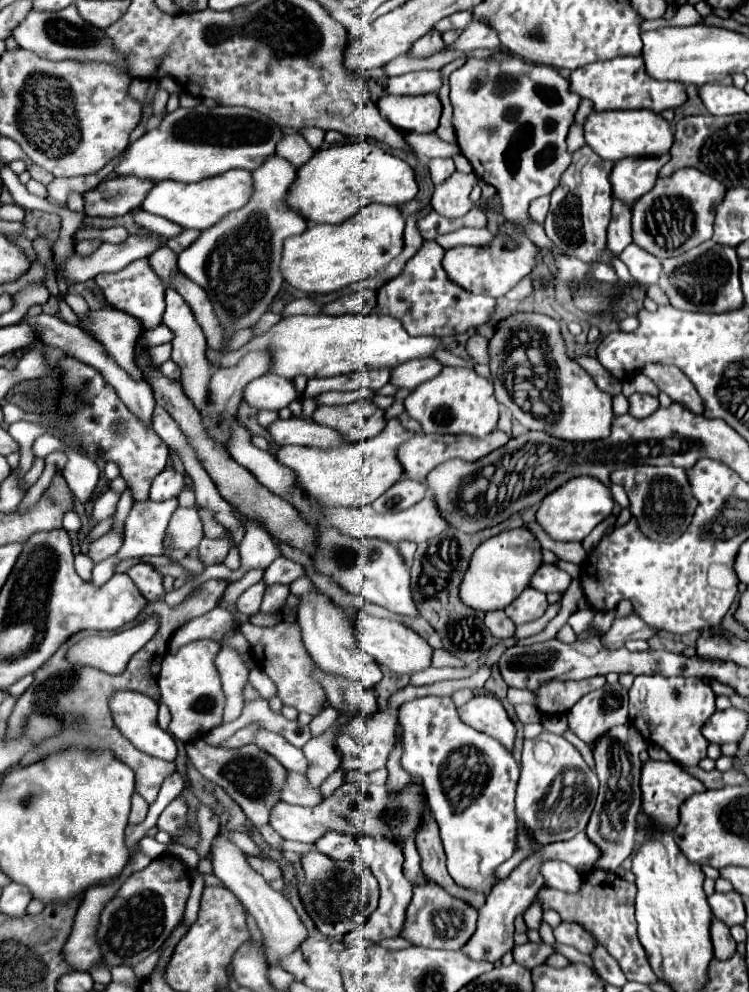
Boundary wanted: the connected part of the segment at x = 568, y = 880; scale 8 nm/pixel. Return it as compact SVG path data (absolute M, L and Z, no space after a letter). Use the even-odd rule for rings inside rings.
M550 861L550 863L544 863L542 873L544 873L548 887L554 887L554 889L560 889L566 893L578 893L580 891L582 877L570 865L564 865L560 861Z

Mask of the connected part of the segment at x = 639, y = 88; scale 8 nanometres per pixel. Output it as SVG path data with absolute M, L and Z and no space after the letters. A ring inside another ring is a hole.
M642 55L638 57L618 57L616 61L602 61L596 65L586 65L586 69L576 69L570 75L570 89L580 97L594 103L594 111L604 109L652 109L662 113L664 109L676 109L686 103L688 95L678 81L658 81L646 73Z

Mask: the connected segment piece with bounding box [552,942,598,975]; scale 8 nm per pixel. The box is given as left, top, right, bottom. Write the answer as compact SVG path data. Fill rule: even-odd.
M555 942L552 947L555 951L563 954L571 963L584 963L585 965L588 965L588 967L590 967L592 971L596 973L596 975L598 975L598 973L594 969L592 959L589 955L584 955L575 948L560 944L558 942Z

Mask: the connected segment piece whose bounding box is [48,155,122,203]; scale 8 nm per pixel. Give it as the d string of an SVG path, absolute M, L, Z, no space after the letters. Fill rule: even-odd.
M118 155L116 159L112 159L104 169L100 169L98 173L94 175L82 175L82 177L62 177L62 179L54 179L52 183L48 183L48 197L52 201L58 201L58 203L67 203L68 195L70 193L80 193L96 187L102 179L106 179L114 167L118 165L118 161L122 159L122 155Z

